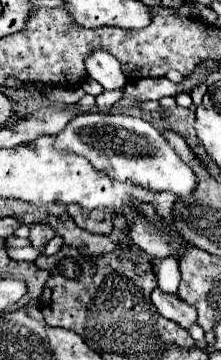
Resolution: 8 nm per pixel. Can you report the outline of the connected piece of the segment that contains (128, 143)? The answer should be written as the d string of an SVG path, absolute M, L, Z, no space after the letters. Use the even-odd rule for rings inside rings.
M82 113L76 115L64 131L56 135L56 147L60 151L72 151L76 155L84 155L92 167L98 167L112 179L130 179L136 185L154 189L154 191L170 191L180 197L190 195L196 189L194 171L176 155L176 151L168 145L162 133L148 121L124 113Z

